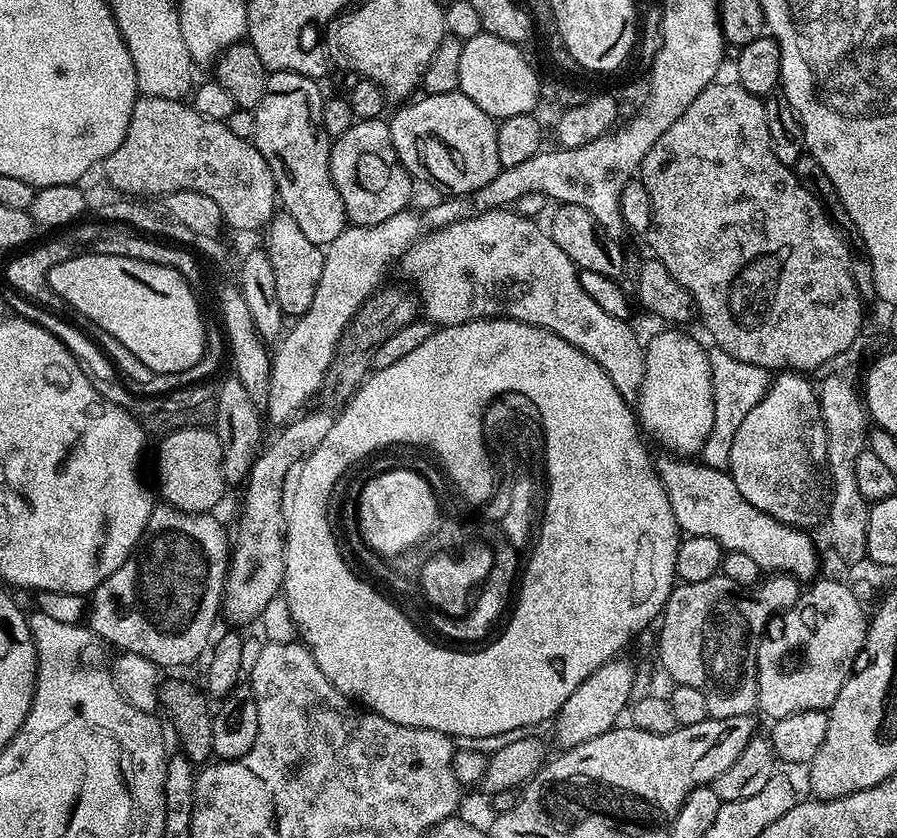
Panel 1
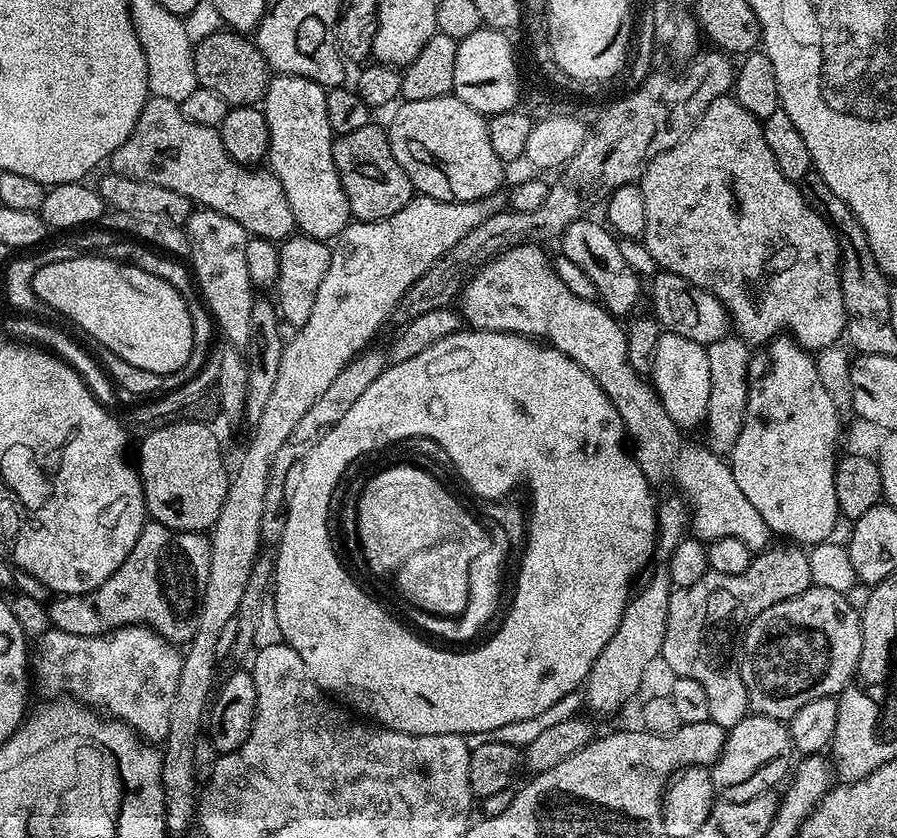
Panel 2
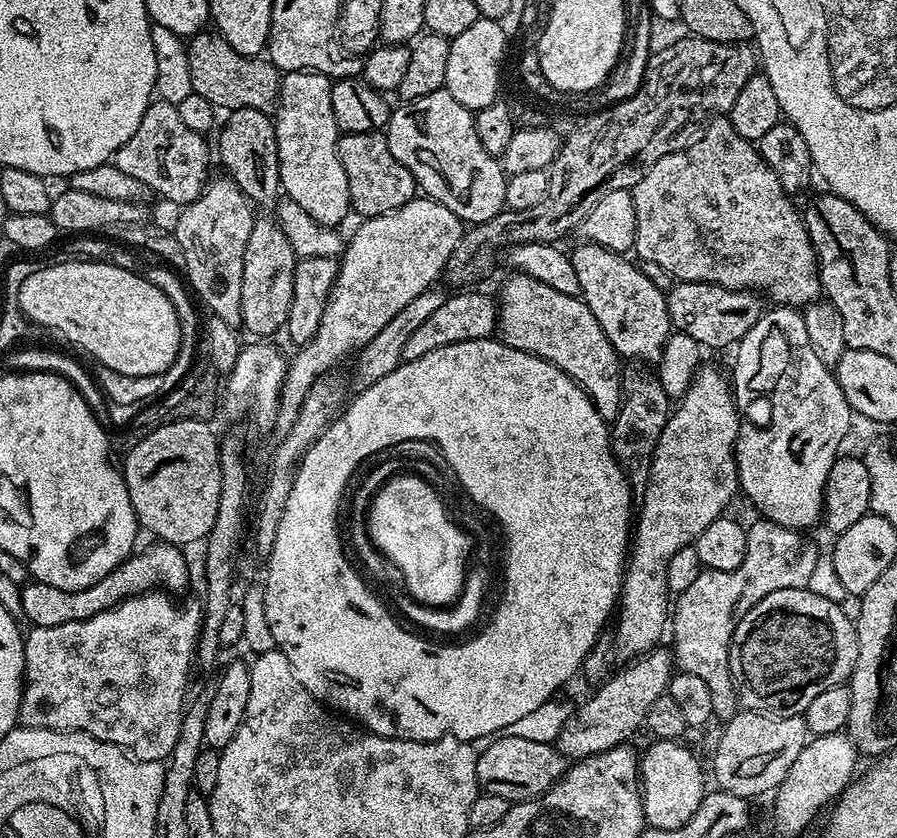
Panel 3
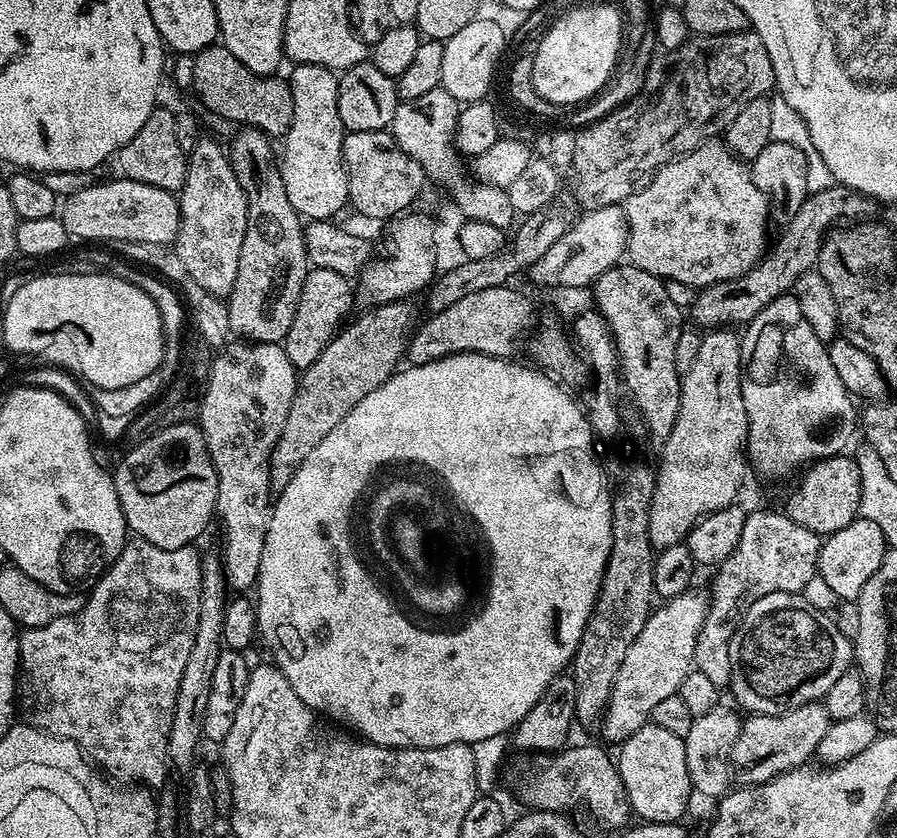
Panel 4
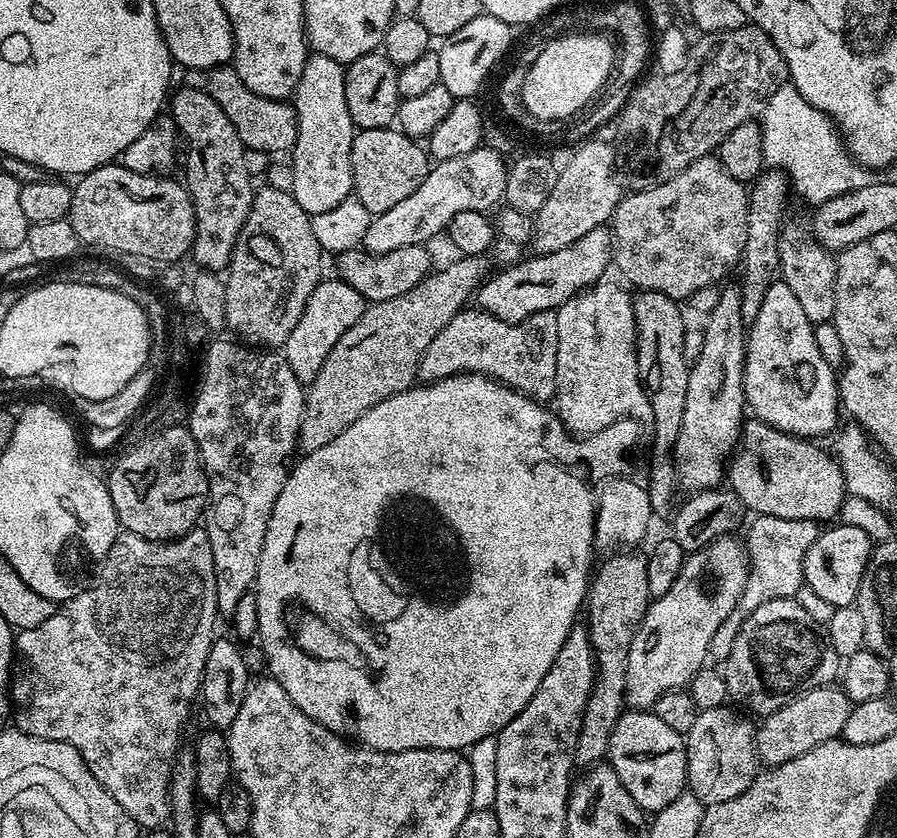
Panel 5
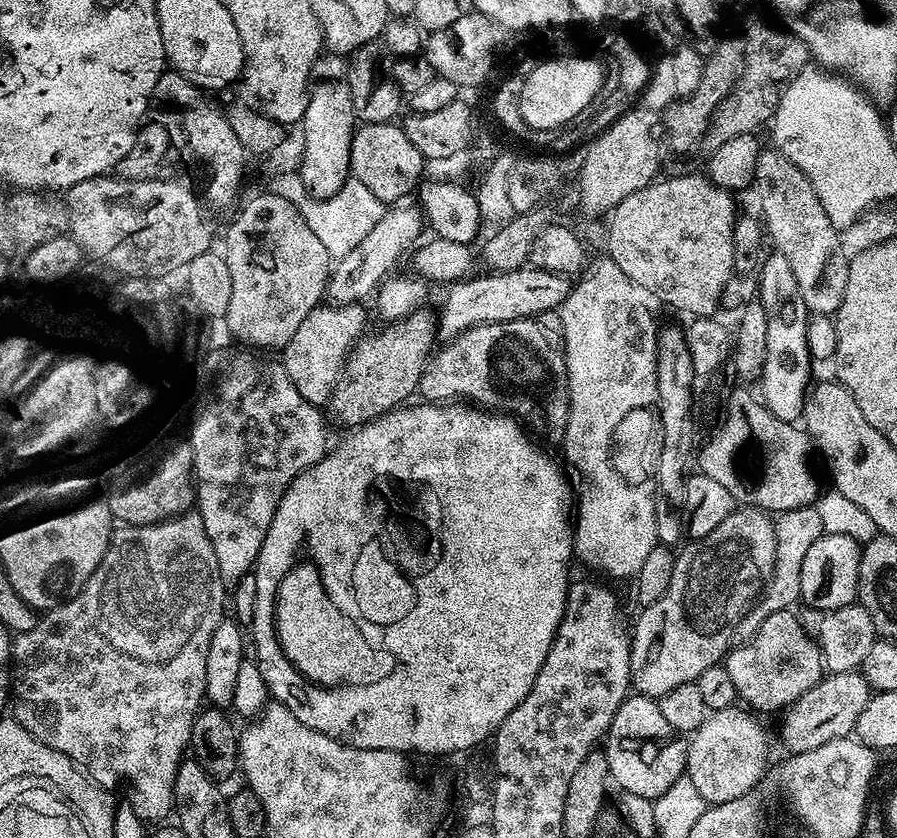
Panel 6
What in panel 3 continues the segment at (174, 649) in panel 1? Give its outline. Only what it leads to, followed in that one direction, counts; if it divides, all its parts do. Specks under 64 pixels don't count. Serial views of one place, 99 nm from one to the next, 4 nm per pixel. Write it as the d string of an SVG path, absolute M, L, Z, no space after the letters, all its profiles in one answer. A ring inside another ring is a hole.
M152 542L149 548L142 548L89 588L71 592L39 582L23 585L20 588L23 619L28 619L27 623L32 626L62 626L62 622L78 622L105 612L129 596L139 596L141 592L163 589L169 594L177 594L187 586L188 560L180 553L183 551L177 545Z

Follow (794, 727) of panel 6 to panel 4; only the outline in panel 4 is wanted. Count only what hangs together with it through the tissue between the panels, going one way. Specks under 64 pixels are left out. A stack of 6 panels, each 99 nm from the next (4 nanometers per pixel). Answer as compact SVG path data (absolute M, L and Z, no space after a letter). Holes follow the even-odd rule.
M820 702L803 704L794 710L786 710L780 716L749 715L743 721L737 742L732 748L731 767L737 777L738 775L741 776L741 781L744 784L765 784L770 778L788 772L791 768L807 765L811 761L808 759L813 759L816 756L816 748L822 742L822 737L826 735L829 723L828 711Z

